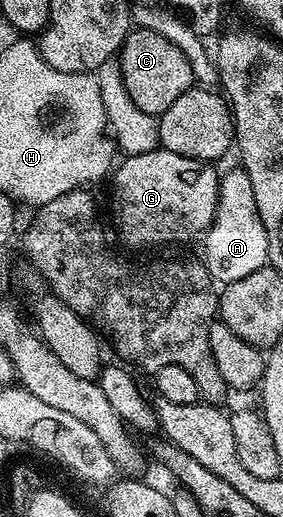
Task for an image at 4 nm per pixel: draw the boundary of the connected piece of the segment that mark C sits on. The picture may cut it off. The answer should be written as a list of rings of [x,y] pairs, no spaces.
[[[133,27],[129,31],[123,46],[120,47],[118,63],[122,83],[130,100],[138,106],[139,110],[144,110],[146,114],[157,118],[182,94],[186,94],[194,87],[191,66],[186,55],[168,38],[162,37],[149,28]]]

